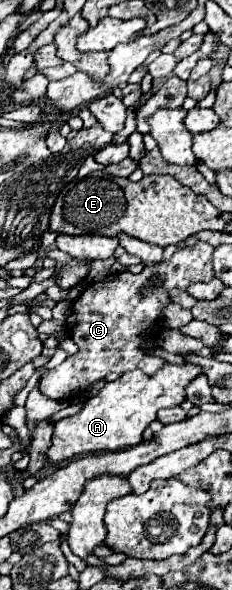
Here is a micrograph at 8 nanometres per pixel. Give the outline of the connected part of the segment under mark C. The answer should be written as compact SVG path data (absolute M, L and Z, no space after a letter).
M198 241L194 246L184 246L178 248L174 252L174 256L166 262L158 262L152 266L144 266L144 270L140 274L130 274L130 272L120 272L120 274L110 274L100 282L92 282L72 304L72 314L66 318L66 332L70 334L70 338L78 344L78 354L68 356L62 364L58 364L54 370L50 370L48 374L42 376L40 380L40 392L52 400L70 400L78 394L82 394L92 382L106 378L110 372L130 372L140 368L146 376L156 374L166 360L154 354L146 354L146 350L142 348L144 340L158 336L160 332L160 316L162 310L172 302L170 300L170 290L180 288L186 290L190 284L196 282L208 282L210 278L214 278L212 272L212 259L214 248L206 242Z

